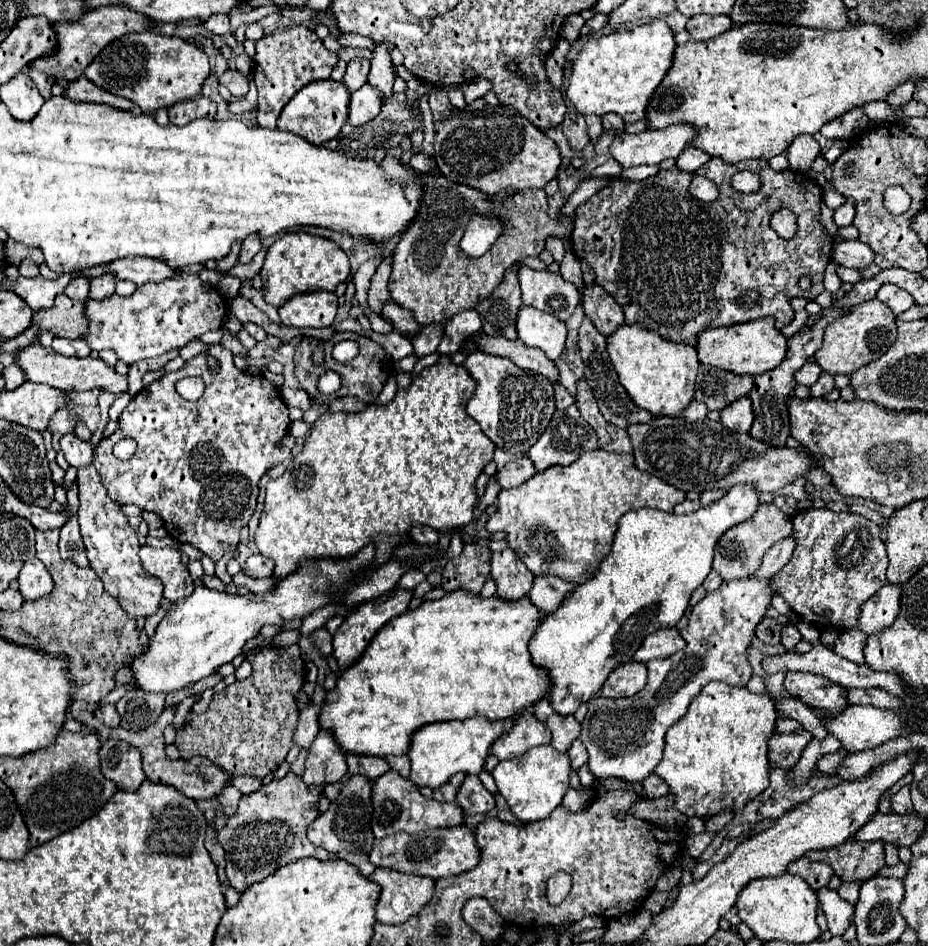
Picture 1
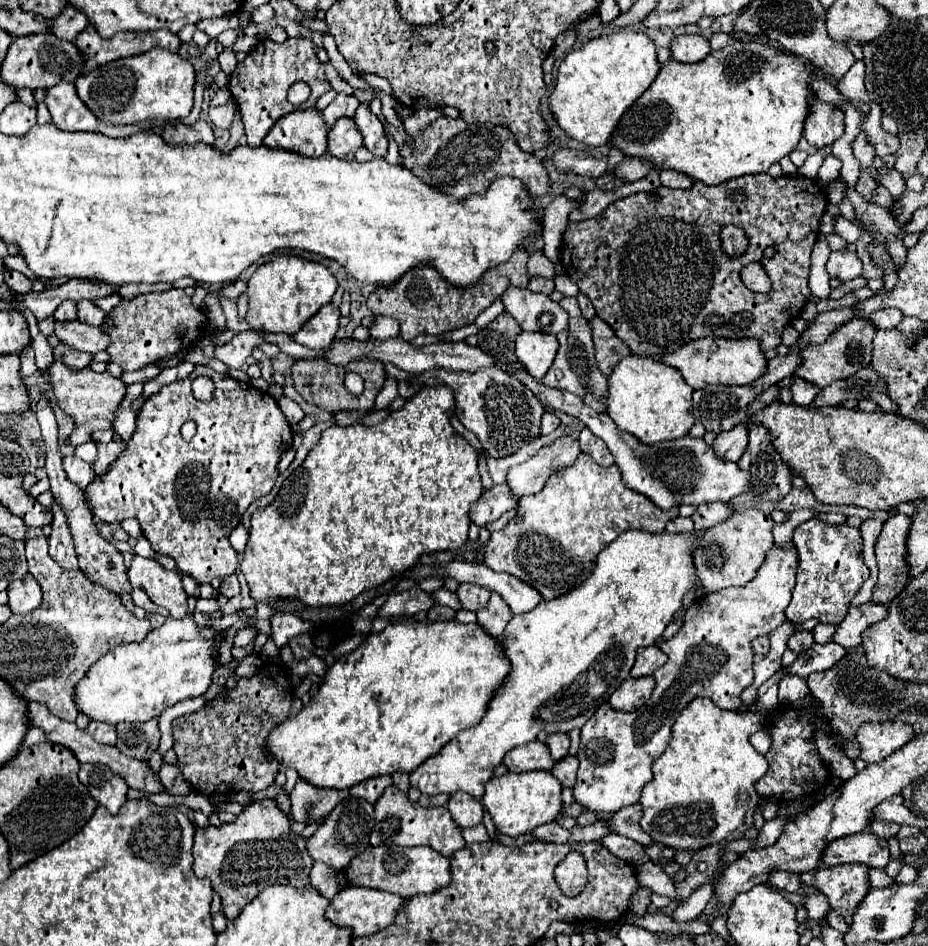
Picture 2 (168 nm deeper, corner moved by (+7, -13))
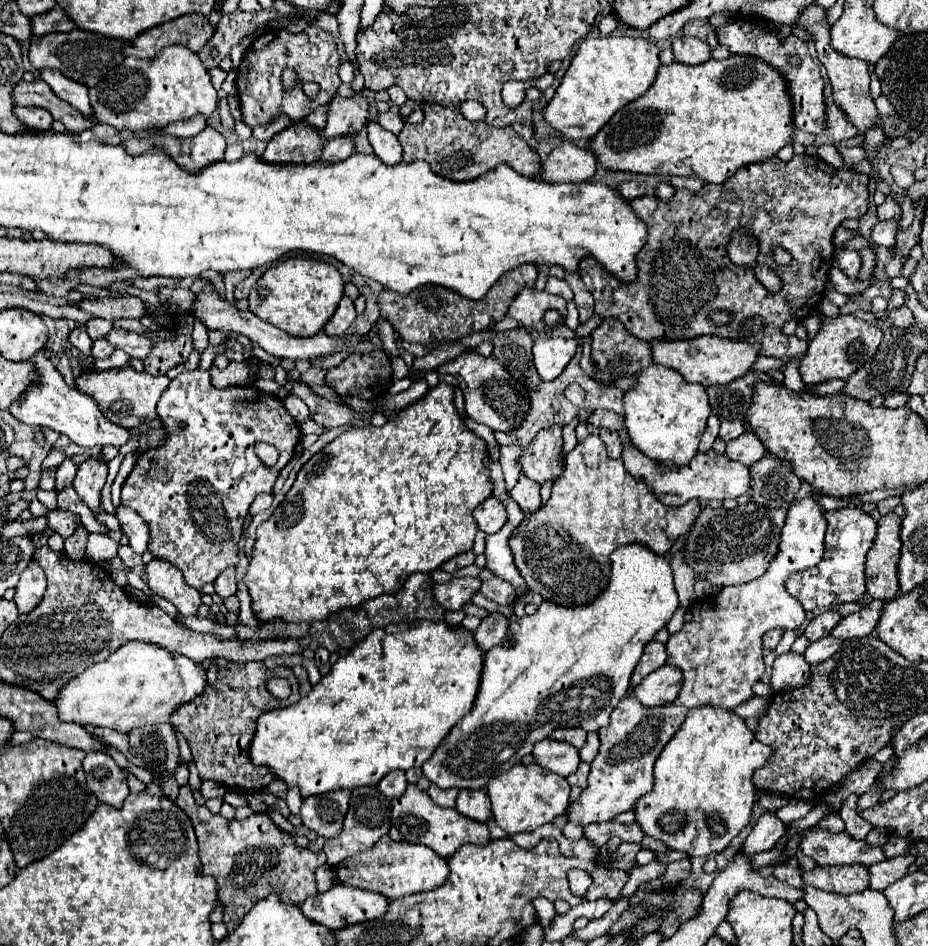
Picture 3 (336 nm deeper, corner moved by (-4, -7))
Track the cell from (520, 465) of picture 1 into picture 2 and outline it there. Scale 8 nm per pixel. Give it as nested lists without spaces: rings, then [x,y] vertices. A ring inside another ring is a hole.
[[[496,484],[488,492],[484,492],[470,508],[470,518],[480,528],[484,528],[488,522],[498,520],[504,512],[512,510],[516,506],[516,500],[512,498],[512,492],[508,490],[508,484]]]

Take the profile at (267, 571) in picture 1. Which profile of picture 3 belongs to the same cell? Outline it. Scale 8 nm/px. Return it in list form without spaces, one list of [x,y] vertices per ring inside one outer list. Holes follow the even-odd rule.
[[[231,566],[231,568],[227,568],[225,572],[219,574],[219,580],[215,580],[215,594],[225,600],[225,598],[235,594],[235,588],[237,588],[237,584],[235,584],[235,568]]]

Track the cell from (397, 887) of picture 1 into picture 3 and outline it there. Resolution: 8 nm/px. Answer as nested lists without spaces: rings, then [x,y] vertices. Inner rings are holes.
[[[333,884],[327,892],[307,898],[299,908],[303,916],[307,916],[311,922],[325,924],[331,930],[341,930],[345,926],[359,924],[365,920],[375,920],[383,916],[383,912],[387,912],[387,906],[389,906],[389,900],[385,896],[379,896],[377,892],[367,892],[367,890],[359,890],[359,888],[345,886],[345,884]]]

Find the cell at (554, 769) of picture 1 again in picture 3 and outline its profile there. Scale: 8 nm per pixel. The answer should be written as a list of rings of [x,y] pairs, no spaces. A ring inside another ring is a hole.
[[[515,764],[511,770],[501,772],[489,780],[487,794],[495,824],[509,836],[517,832],[533,832],[535,828],[549,824],[555,816],[565,814],[569,806],[569,782],[559,774],[547,772],[539,764]]]

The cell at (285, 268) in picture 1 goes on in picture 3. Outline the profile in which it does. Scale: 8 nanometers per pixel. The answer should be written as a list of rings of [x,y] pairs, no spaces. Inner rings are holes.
[[[289,258],[269,268],[259,278],[259,294],[253,300],[253,288],[249,294],[249,310],[261,320],[285,330],[289,336],[309,338],[319,334],[333,316],[339,300],[343,298],[343,278],[333,264],[325,264],[309,258]]]

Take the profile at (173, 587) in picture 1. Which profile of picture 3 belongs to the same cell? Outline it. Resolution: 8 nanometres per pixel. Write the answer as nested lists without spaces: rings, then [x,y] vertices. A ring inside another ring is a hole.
[[[151,560],[145,566],[145,572],[149,576],[149,588],[153,592],[175,604],[175,608],[183,616],[197,614],[201,606],[201,592],[185,584],[179,568],[165,560]]]

